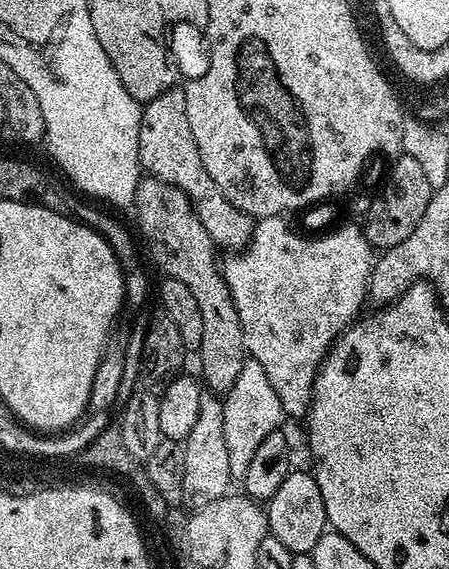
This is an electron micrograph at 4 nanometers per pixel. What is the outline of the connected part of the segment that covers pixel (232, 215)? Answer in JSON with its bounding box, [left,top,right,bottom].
[137,88,256,250]

